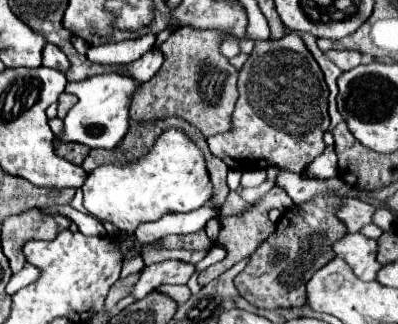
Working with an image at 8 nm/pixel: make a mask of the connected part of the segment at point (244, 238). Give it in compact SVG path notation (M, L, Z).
M274 186L274 188L272 188L262 200L258 200L248 212L244 212L242 216L230 216L230 218L226 218L224 224L222 224L222 228L220 228L218 242L220 242L220 246L226 248L228 254L226 254L226 258L224 258L222 262L218 262L218 264L206 268L204 272L200 272L200 276L198 276L200 286L206 286L210 280L214 280L216 276L220 276L226 268L234 266L236 262L240 262L240 260L244 260L244 258L250 258L250 254L262 244L262 240L266 240L268 234L274 232L274 224L268 220L268 212L270 212L272 208L290 208L292 204L294 204L294 202L290 200L290 196L288 196L282 188Z

